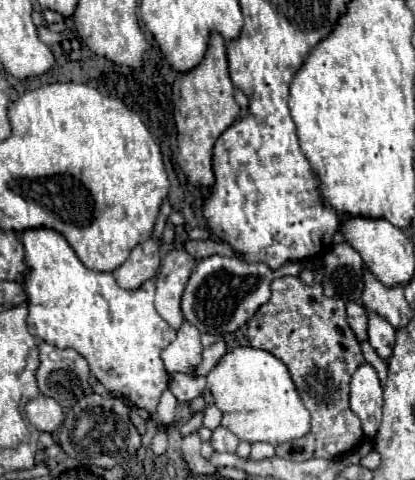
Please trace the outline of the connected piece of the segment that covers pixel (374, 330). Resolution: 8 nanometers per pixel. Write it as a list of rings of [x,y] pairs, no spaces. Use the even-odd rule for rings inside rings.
[[[369,312],[369,344],[379,354],[379,358],[383,360],[391,358],[393,344],[395,344],[395,330],[385,318],[373,312]]]

